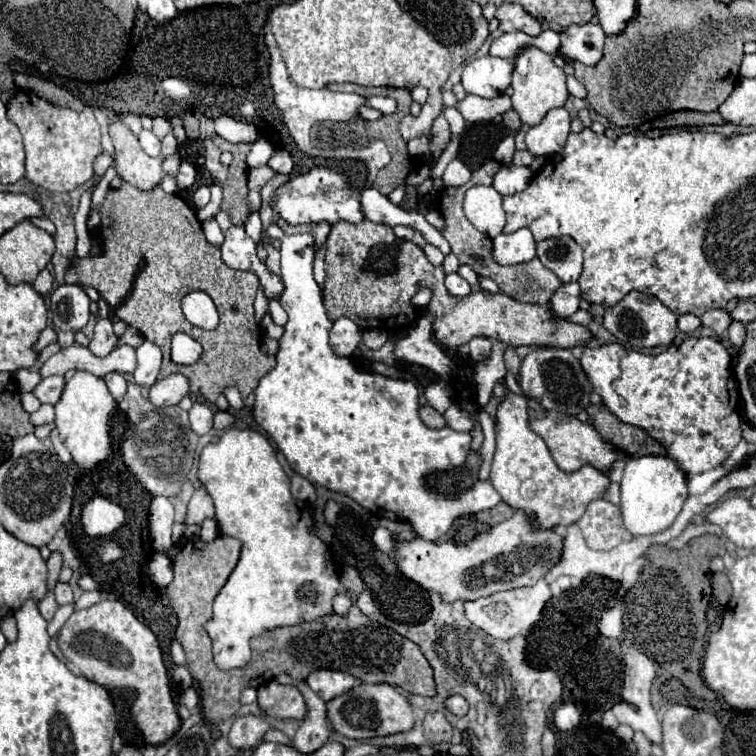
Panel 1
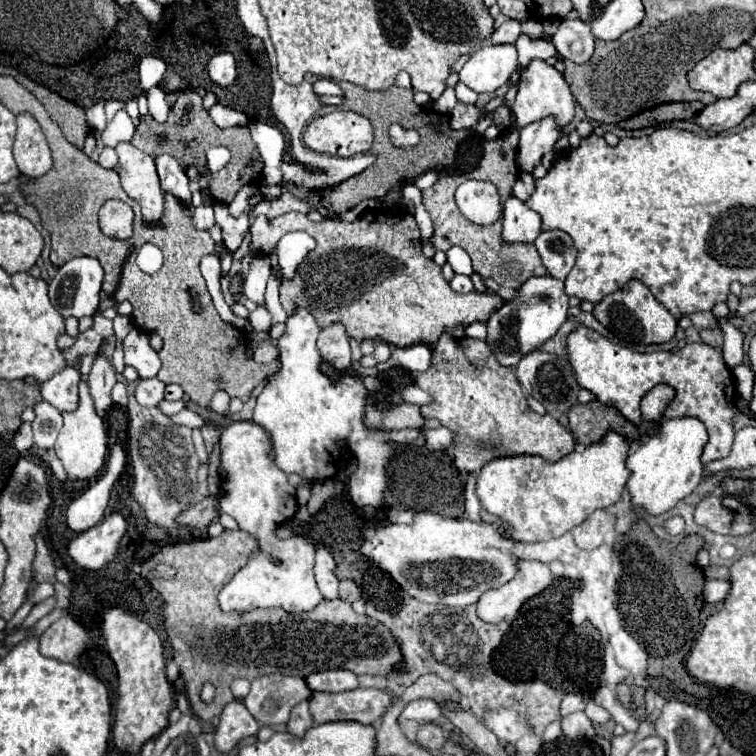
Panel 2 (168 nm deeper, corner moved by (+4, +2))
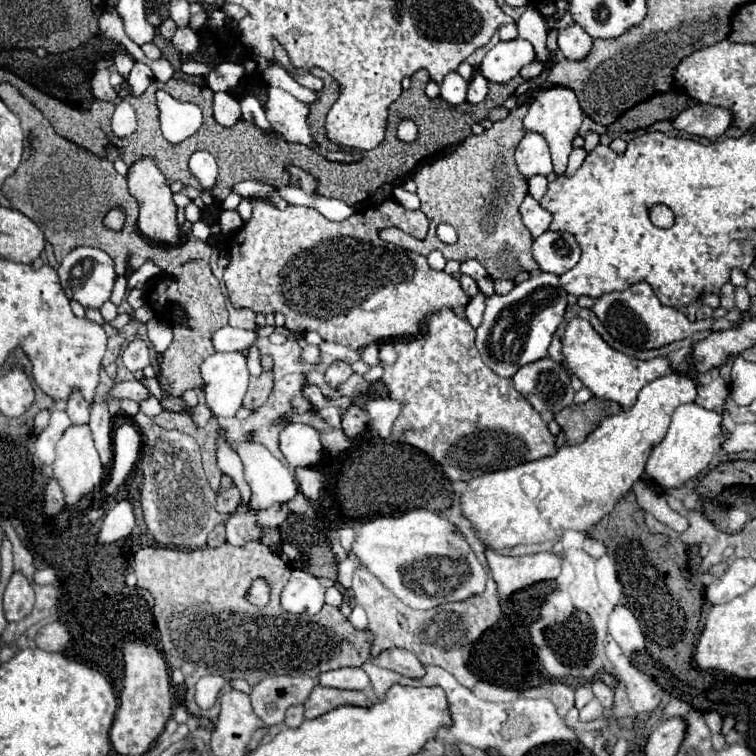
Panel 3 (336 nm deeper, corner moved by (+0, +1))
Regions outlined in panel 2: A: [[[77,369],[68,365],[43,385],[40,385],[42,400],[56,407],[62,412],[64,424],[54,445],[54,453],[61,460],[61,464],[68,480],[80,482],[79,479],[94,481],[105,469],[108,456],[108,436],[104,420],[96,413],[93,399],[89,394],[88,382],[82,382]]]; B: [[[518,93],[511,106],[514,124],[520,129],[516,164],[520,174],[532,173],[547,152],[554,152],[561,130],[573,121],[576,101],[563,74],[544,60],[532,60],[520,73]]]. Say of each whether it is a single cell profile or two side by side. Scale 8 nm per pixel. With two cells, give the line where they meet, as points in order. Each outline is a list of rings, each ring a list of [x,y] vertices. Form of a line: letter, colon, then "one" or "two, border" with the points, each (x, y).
A: two, border (81, 381), (76, 408), (62, 412)
B: two, border (520, 129), (530, 122), (550, 115), (560, 130)

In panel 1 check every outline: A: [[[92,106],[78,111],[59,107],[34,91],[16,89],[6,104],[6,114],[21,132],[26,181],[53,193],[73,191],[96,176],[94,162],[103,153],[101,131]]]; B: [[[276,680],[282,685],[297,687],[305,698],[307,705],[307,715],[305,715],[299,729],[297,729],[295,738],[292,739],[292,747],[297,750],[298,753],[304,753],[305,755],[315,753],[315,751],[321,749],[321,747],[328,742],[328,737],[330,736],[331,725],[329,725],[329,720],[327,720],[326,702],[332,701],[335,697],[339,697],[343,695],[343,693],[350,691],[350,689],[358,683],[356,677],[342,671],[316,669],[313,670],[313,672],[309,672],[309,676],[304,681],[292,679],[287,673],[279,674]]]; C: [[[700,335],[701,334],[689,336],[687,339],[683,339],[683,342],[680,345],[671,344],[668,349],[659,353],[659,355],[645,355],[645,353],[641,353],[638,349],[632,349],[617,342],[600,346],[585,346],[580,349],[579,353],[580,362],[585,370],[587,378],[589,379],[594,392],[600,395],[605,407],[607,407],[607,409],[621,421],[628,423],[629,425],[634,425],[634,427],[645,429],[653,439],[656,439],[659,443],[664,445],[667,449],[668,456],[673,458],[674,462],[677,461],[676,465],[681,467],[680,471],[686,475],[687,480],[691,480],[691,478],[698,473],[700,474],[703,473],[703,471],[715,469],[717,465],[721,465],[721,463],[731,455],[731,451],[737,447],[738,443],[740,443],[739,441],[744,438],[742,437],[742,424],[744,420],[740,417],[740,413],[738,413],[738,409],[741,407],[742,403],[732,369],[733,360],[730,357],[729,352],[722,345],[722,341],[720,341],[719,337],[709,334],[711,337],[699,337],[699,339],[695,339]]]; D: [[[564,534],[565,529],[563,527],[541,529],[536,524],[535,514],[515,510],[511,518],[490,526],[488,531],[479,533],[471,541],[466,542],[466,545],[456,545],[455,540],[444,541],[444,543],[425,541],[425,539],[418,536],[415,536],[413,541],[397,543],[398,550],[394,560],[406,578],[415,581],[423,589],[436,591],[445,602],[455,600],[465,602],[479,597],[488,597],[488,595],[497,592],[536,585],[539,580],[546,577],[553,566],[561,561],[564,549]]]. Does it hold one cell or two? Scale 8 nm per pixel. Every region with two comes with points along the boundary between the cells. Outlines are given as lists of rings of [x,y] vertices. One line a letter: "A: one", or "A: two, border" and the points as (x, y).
A: one
B: two, border (306, 680), (306, 684), (325, 702)
C: one
D: one

